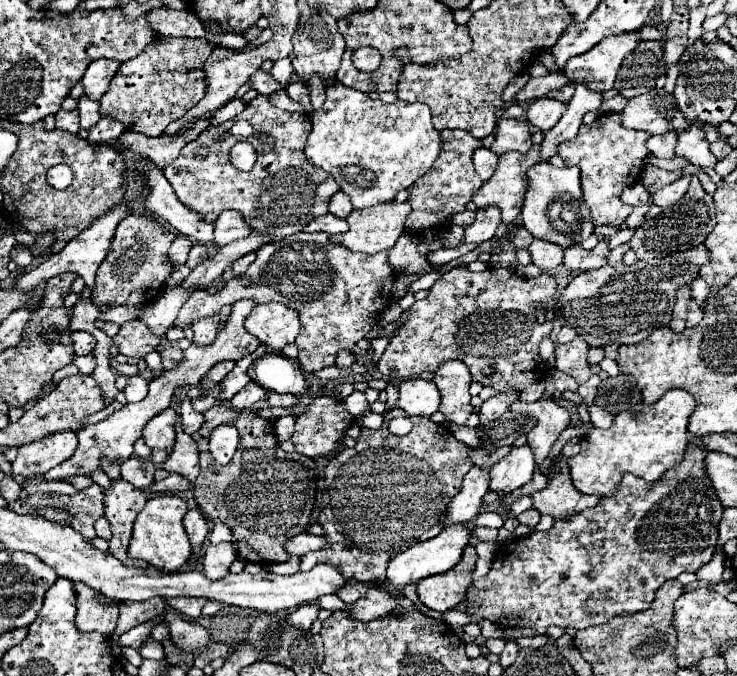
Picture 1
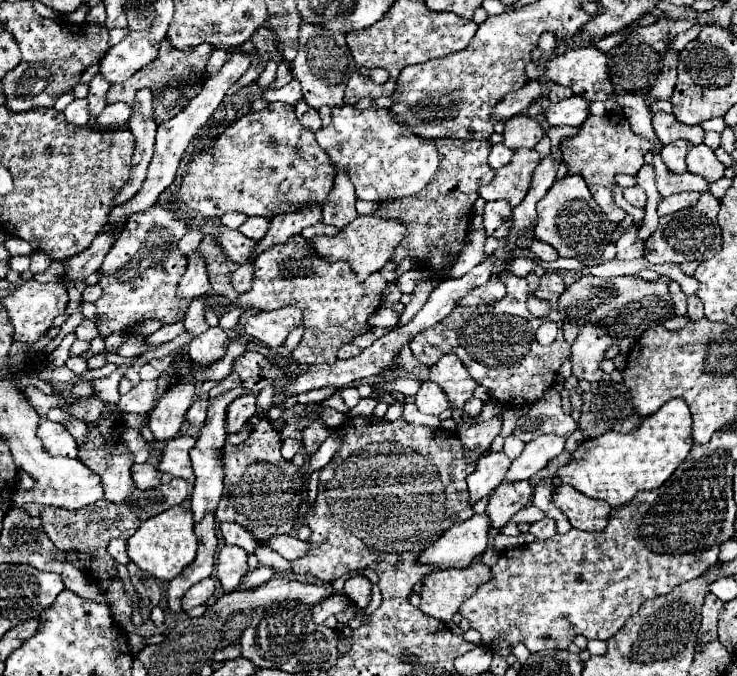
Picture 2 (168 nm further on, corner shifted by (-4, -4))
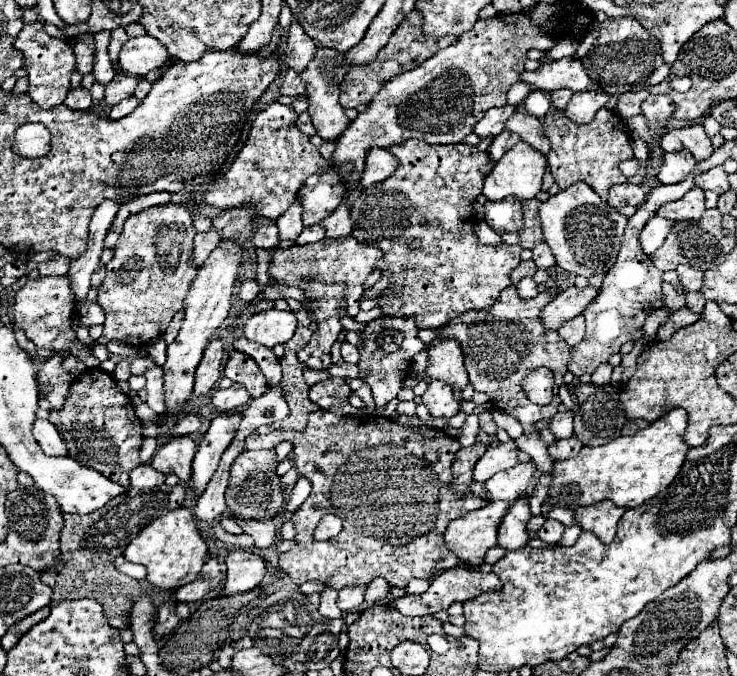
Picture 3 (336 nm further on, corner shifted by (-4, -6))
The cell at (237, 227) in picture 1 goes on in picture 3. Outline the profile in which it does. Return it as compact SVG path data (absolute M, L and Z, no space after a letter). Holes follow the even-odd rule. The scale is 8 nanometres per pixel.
M272 223L272 225L262 225L254 231L254 237L252 237L252 243L254 247L258 249L274 249L280 245L280 239L278 239L278 227Z

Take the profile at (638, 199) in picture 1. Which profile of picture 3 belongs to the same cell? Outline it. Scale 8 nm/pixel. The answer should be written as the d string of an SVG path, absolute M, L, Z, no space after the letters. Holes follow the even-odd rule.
M618 183L612 185L608 191L608 203L612 207L622 207L622 205L642 205L642 199L646 199L646 189L634 183Z

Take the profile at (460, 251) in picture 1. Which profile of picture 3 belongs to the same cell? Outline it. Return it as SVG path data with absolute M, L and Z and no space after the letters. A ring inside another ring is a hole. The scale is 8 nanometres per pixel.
M476 221L474 223L474 235L478 237L478 241L482 245L500 245L500 235L496 231L492 231L484 221Z

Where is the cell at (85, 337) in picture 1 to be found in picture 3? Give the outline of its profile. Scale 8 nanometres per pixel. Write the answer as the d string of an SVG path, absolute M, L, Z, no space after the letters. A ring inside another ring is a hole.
M84 301L82 307L78 309L78 315L80 315L82 325L86 325L86 327L104 323L104 317L106 317L106 313L102 311L102 307L96 301Z

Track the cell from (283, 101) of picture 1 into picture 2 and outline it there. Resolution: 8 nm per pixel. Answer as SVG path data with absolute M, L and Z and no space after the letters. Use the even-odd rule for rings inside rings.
M276 57L274 61L268 61L268 65L266 65L266 69L260 73L260 77L256 79L256 85L260 87L260 89L270 89L274 83L276 83L276 67L278 67L278 63L282 61L282 57Z

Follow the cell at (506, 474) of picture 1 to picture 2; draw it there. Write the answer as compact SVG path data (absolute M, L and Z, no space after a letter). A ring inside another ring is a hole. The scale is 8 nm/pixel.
M502 481L492 493L490 493L490 505L486 507L486 513L490 517L490 523L494 529L500 529L508 523L510 515L520 511L532 497L532 485L530 481Z

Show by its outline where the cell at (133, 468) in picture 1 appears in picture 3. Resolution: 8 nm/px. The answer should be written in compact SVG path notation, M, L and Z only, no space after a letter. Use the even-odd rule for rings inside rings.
M144 463L138 465L134 471L130 471L130 485L138 487L138 489L146 489L146 487L158 487L166 481L166 475L156 471L152 465Z

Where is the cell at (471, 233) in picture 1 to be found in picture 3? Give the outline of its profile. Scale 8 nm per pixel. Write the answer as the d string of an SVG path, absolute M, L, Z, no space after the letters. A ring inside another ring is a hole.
M514 197L484 203L484 221L496 231L518 231L522 227L522 203Z

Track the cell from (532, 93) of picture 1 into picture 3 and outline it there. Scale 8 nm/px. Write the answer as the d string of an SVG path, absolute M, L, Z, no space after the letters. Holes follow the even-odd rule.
M512 105L494 107L494 109L486 111L486 115L474 125L474 133L476 133L480 139L500 135L500 133L504 131L506 119L508 119L512 113L514 113L514 107L512 107Z

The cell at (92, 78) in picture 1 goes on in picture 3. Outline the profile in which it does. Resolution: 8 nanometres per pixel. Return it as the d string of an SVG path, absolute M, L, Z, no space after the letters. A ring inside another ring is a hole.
M142 35L132 37L122 45L120 51L120 67L128 75L144 77L154 69L160 69L170 61L168 49L154 37Z

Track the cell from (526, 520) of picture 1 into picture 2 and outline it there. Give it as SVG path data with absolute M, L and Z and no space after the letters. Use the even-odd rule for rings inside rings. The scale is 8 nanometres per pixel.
M540 519L536 523L530 525L530 533L536 537L536 539L548 539L548 537L554 537L556 535L556 523L554 519Z

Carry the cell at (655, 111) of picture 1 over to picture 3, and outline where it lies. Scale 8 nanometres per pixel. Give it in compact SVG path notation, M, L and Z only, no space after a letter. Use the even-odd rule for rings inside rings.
M694 125L694 127L686 127L686 129L674 129L674 131L668 131L664 137L662 137L662 149L668 153L668 151L690 151L694 155L696 161L702 161L702 159L708 159L712 153L714 153L714 147L710 143L710 137L706 135L704 127L702 125Z

